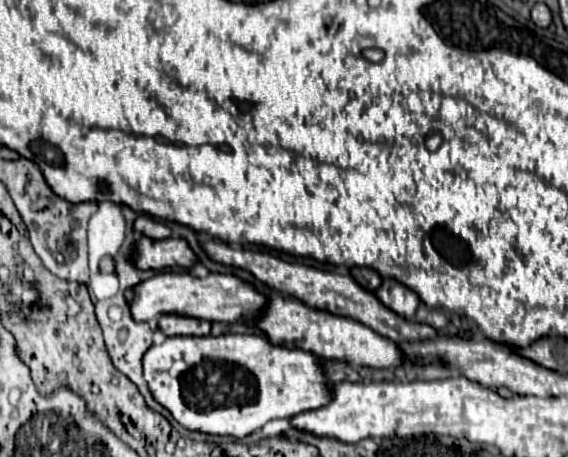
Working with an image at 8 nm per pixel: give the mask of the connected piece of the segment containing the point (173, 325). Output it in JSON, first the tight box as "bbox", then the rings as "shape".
{"bbox":[159,316,211,336],"shape":[[[161,316],[159,328],[167,336],[209,336],[211,324],[207,320],[189,316]]]}

